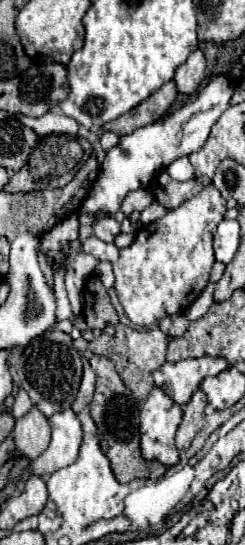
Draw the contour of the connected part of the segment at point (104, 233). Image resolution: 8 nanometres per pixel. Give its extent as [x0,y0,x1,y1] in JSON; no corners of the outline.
[94,217,120,243]

